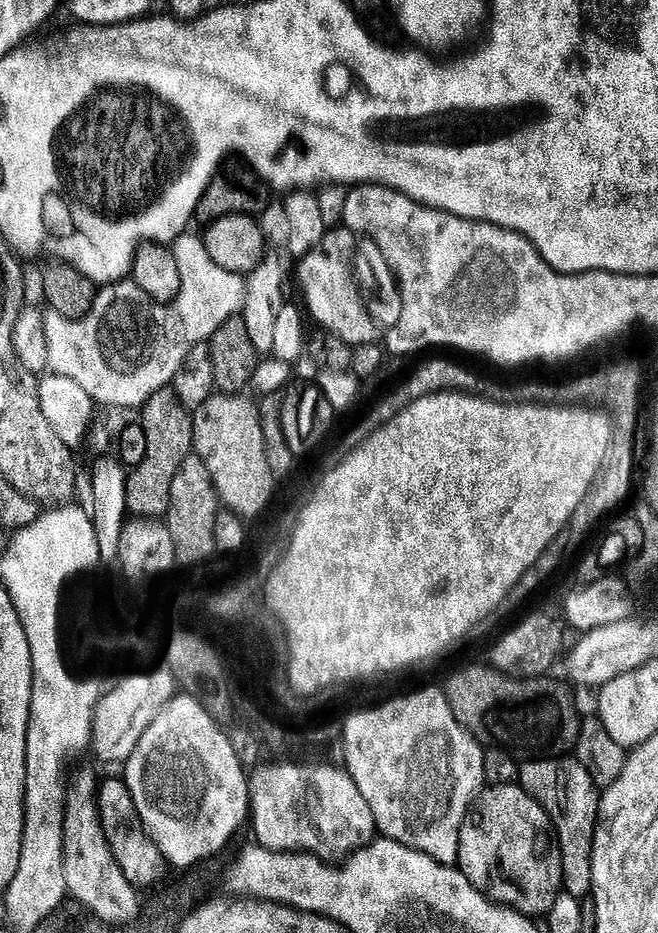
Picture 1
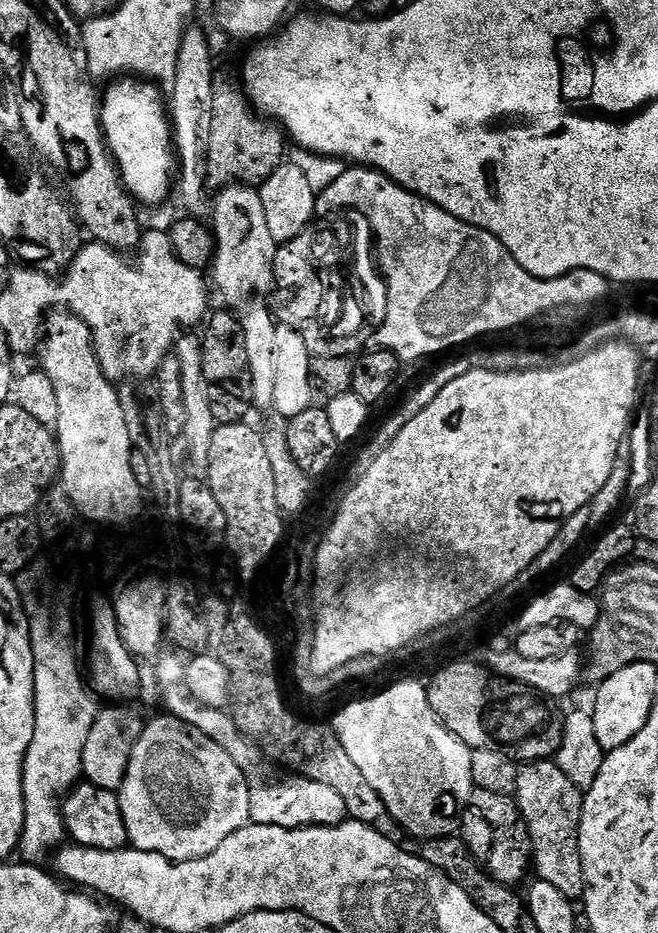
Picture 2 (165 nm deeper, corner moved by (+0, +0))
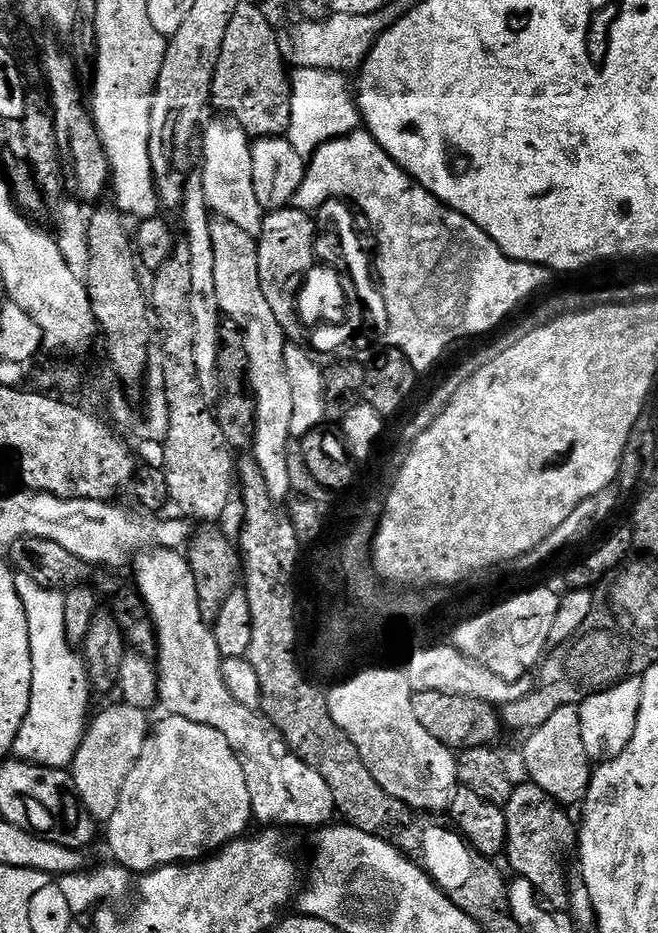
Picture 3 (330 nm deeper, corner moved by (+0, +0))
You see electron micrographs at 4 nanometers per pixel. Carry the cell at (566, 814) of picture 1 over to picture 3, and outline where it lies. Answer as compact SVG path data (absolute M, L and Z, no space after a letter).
M531 782L517 783L507 804L503 805L508 842L506 857L519 879L530 882L541 900L550 908L568 908L570 879L564 873L564 855L568 848L578 844L578 828L567 816L565 809L552 800L538 785Z

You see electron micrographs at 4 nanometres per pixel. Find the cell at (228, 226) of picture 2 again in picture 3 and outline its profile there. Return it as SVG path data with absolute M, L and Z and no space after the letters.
M231 118L223 119L209 119L202 132L202 175L206 202L219 219L234 222L234 226L246 230L246 234L259 237L266 209L258 202L258 194L254 194L250 137L239 122Z

